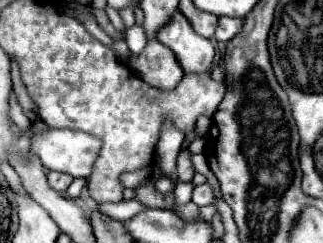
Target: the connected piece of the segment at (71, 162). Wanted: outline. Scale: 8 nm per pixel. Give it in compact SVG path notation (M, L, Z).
M31 129L31 149L39 155L47 169L69 173L73 177L87 179L93 171L93 163L99 155L101 141L83 131L49 129L37 133Z

